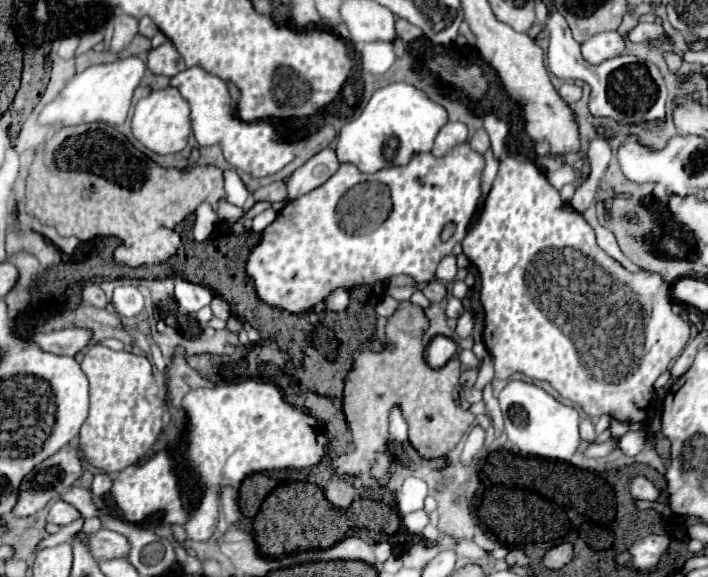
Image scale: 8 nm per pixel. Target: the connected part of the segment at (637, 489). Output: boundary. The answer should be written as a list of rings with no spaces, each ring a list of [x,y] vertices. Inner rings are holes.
[[[636,476],[632,480],[632,490],[630,490],[632,498],[642,498],[642,500],[648,500],[648,502],[656,501],[662,494],[650,480],[646,480],[644,476]]]

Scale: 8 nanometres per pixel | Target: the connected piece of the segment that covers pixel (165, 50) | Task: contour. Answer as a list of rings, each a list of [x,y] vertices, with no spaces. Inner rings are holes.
[[[164,42],[162,46],[148,50],[148,68],[152,74],[164,74],[172,78],[174,74],[182,72],[186,66],[178,50],[172,46],[172,42]]]

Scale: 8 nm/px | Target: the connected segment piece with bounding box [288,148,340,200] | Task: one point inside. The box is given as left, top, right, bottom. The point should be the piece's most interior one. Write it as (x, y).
(321, 166)

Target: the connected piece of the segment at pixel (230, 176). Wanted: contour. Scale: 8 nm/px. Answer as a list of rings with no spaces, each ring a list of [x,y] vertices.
[[[226,170],[224,178],[226,178],[226,200],[230,204],[234,204],[234,206],[244,206],[244,202],[248,198],[248,190],[242,184],[240,176],[236,172],[232,172],[232,170]]]

